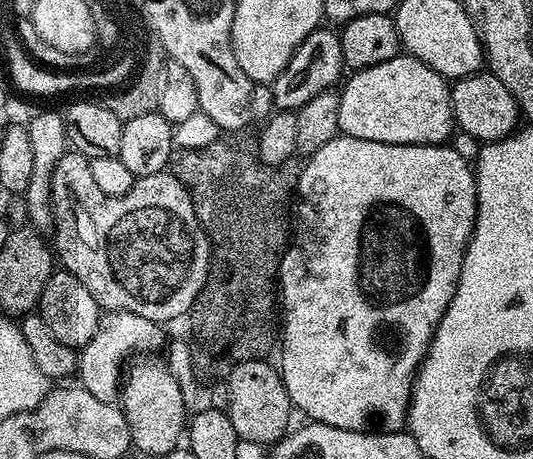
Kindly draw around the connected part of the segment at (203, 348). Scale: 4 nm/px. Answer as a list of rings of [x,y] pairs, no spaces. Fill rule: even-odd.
[[[229,132],[224,136],[217,136],[214,142],[209,142],[206,146],[194,145],[191,150],[180,151],[172,159],[171,172],[187,188],[187,192],[193,201],[193,207],[197,213],[197,219],[201,221],[201,227],[205,229],[205,234],[209,237],[209,271],[207,280],[199,292],[199,296],[193,302],[191,319],[193,318],[193,338],[191,337],[191,363],[208,380],[225,380],[229,373],[237,364],[249,361],[252,358],[264,359],[269,349],[276,347],[279,342],[279,275],[281,273],[281,261],[285,255],[286,247],[291,241],[291,200],[295,194],[295,187],[301,175],[303,162],[300,157],[288,158],[283,164],[278,166],[266,166],[257,155],[257,139],[249,132]]]

